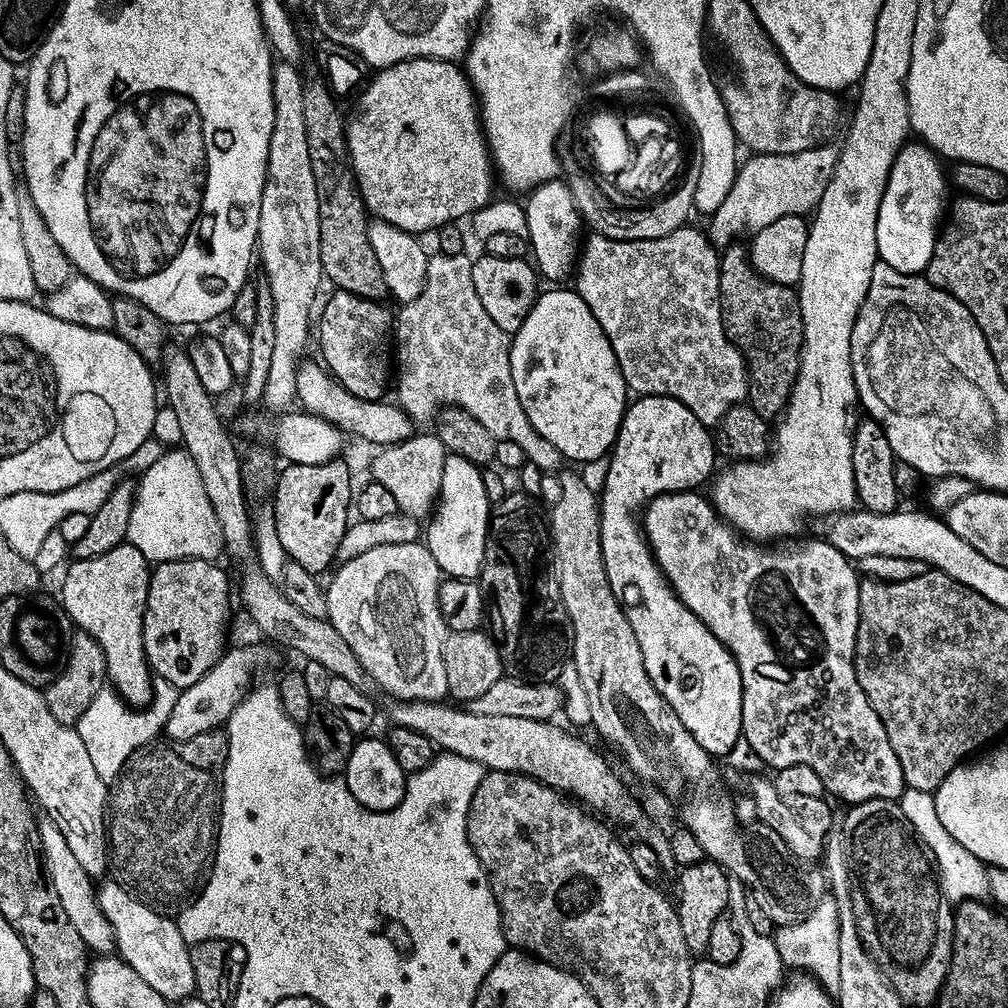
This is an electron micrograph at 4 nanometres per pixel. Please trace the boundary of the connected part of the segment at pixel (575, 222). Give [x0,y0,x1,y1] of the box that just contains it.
[523,178,582,282]

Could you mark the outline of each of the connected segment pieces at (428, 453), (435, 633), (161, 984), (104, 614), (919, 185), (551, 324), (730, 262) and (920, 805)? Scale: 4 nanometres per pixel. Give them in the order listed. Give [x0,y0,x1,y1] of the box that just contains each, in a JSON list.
[[371,434,446,521],[326,542,449,701],[96,880,196,1002],[58,542,154,704],[876,142,950,273],[510,286,626,461],[719,242,804,422],[898,787,989,904]]

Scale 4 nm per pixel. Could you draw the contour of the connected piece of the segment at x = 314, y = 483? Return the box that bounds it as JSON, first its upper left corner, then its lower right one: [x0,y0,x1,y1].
[272,458,354,574]

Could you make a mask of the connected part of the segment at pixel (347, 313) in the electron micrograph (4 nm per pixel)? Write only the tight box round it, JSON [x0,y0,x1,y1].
[320,292,394,400]

